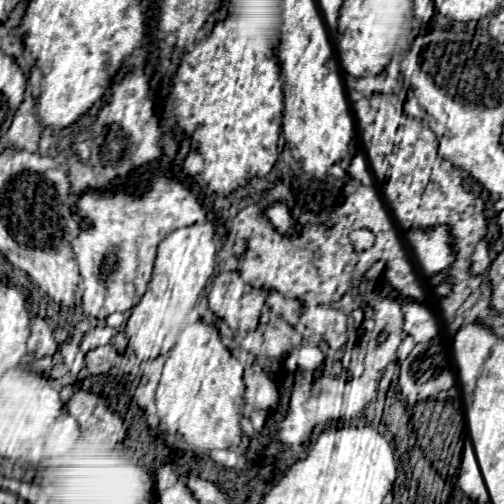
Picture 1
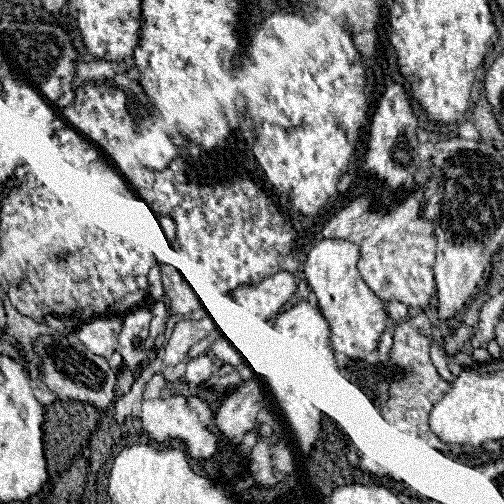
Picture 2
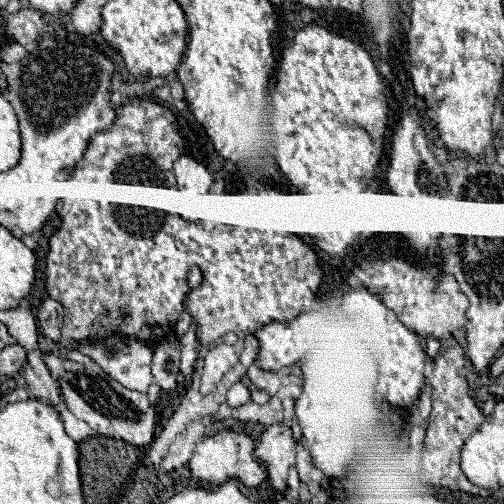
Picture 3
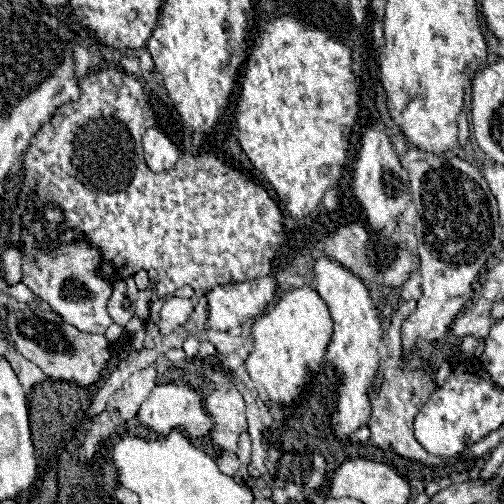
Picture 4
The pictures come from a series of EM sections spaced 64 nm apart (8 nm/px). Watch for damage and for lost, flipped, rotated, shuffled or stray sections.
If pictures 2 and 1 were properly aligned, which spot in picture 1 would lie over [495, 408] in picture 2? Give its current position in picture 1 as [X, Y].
[20, 423]

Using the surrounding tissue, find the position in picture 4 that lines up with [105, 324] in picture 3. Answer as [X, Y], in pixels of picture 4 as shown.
[65, 267]

